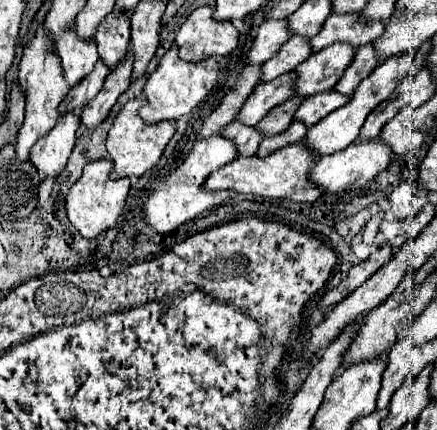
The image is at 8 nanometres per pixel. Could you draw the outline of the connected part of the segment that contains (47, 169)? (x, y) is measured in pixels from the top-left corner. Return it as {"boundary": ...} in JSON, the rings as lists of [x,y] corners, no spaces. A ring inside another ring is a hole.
{"boundary":[[[65,113],[57,121],[57,125],[35,143],[35,149],[31,149],[29,159],[41,175],[59,177],[73,151],[79,129],[81,129],[79,115]]]}

